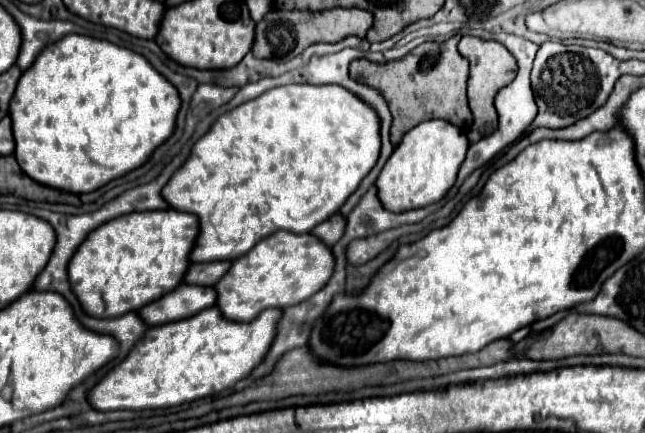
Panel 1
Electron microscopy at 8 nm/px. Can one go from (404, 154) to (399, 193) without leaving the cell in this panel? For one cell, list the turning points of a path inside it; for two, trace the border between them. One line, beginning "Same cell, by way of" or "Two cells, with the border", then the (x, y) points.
Same cell, by way of (404, 184)

